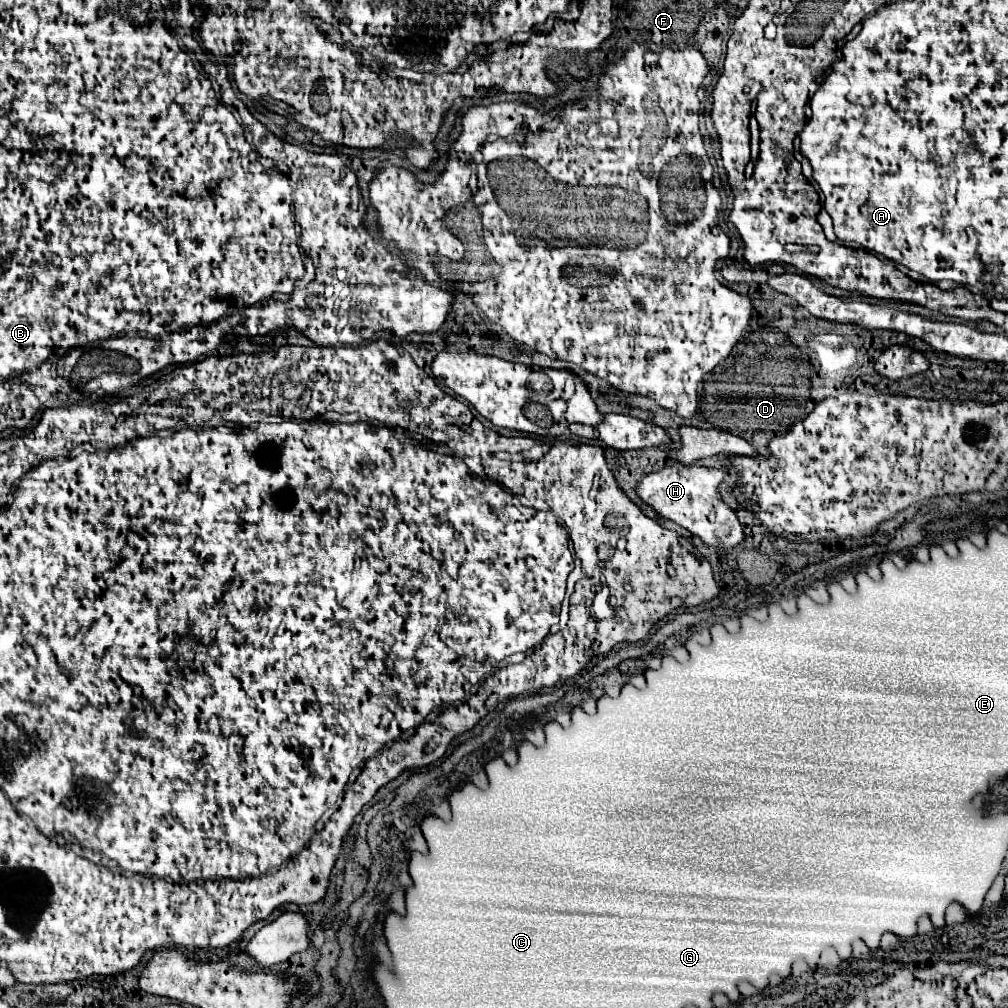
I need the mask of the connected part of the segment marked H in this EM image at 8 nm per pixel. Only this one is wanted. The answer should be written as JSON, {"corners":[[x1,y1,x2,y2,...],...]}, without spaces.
{"corners":[[667,466,661,472,647,474,637,488,639,498,659,516,687,528,705,544,715,548,733,548,743,540,741,524,735,512,721,500,717,488,725,478,725,470,705,466]]}

